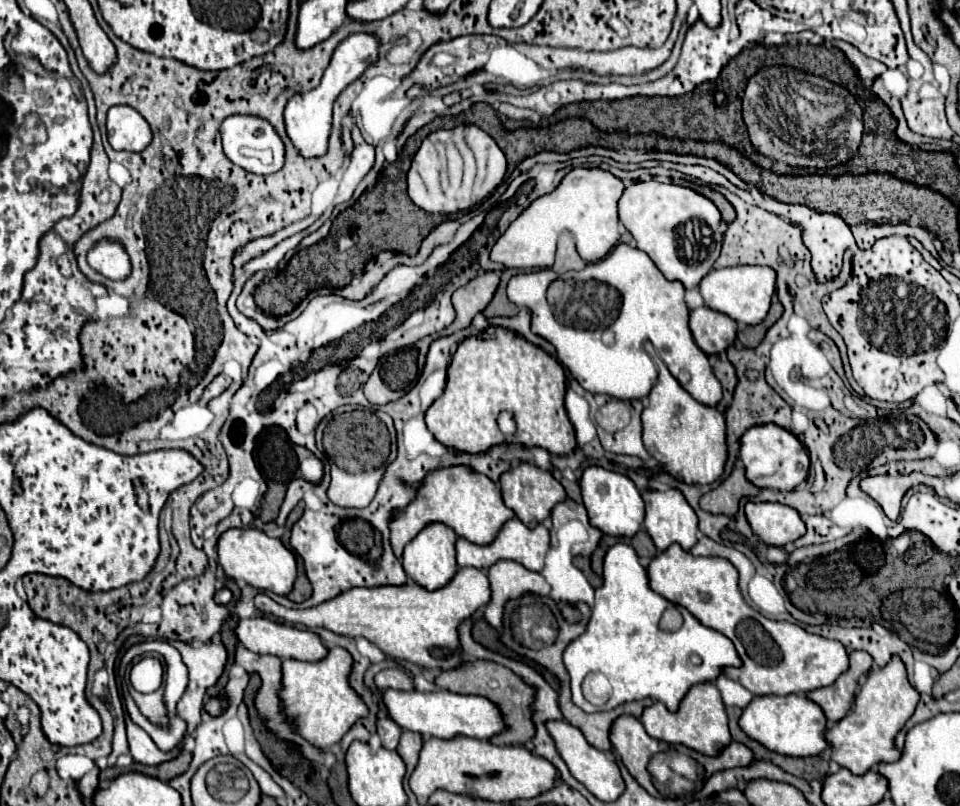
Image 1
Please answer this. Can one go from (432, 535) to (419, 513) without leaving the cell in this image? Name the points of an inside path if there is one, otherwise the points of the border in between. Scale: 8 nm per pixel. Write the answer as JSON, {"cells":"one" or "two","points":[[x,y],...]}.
{"cells":"two","points":[[402,561],[405,546],[423,528],[431,524],[444,524],[452,528],[458,537]]}

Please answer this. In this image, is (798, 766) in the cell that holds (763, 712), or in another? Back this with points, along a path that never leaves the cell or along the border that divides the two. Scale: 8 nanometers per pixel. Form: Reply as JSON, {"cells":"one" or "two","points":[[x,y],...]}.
{"cells":"two","points":[[742,709],[738,725],[749,738],[756,740],[765,748],[792,757],[806,758],[822,755]]}

